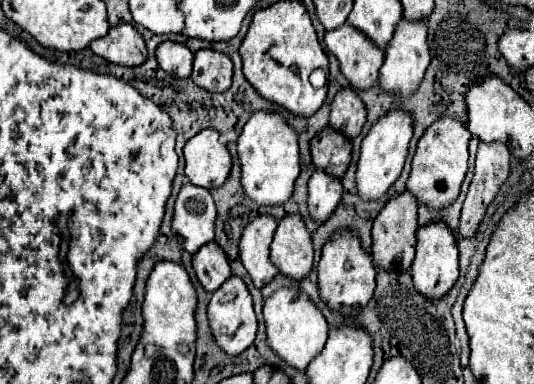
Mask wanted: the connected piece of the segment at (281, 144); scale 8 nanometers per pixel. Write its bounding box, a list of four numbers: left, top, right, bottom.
[238,111,300,205]

